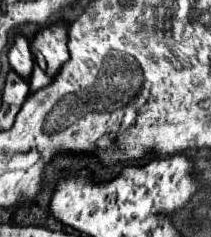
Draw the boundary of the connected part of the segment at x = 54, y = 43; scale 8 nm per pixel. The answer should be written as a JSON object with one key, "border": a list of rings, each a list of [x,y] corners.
{"border":[[[58,22],[40,34],[36,34],[34,42],[30,44],[34,56],[34,72],[30,78],[30,92],[40,90],[42,86],[50,86],[54,74],[62,68],[68,60],[66,48],[66,22]]]}

